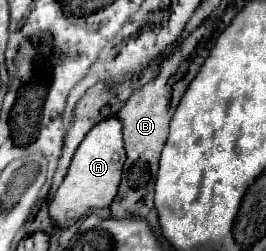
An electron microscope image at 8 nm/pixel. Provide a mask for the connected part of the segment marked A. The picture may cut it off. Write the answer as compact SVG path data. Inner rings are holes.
M108 117L96 123L76 149L68 173L62 185L58 187L54 199L50 201L50 217L56 221L56 225L58 227L74 225L80 217L84 217L84 211L108 207L118 193L124 159L126 151L122 143L122 121L118 117Z

